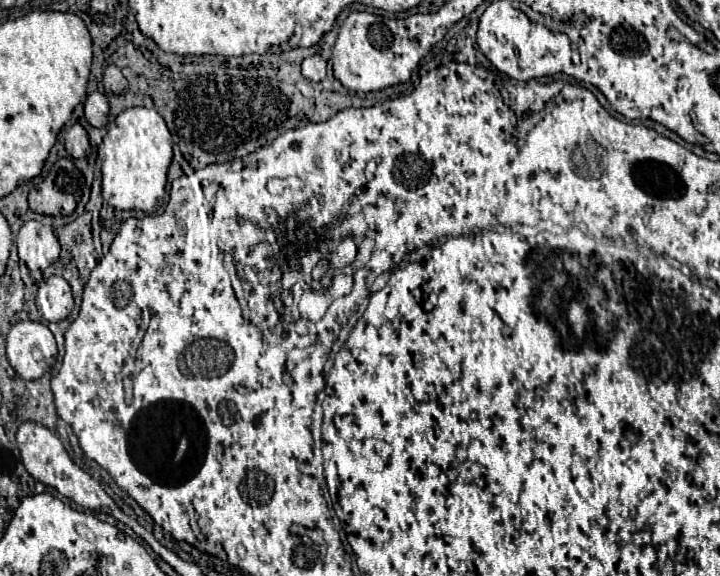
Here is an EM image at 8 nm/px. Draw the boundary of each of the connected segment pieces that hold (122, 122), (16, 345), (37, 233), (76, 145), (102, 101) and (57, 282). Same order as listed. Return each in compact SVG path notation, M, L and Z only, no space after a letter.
M133 107L117 115L115 121L109 123L107 135L103 137L103 143L99 146L99 158L102 161L102 196L109 205L121 211L135 209L135 211L145 211L145 213L155 213L161 207L163 197L165 197L167 171L173 159L173 149L171 149L171 133L163 117L155 109Z
M19 321L7 335L7 359L11 367L29 381L43 377L57 359L57 343L47 325Z
M27 221L17 233L19 259L31 269L47 269L59 259L59 241L51 227L39 221Z
M81 125L69 127L69 131L65 135L65 149L75 159L83 159L87 155L89 137L87 137L87 131Z
M91 93L85 101L85 119L93 127L105 127L109 121L109 103L103 93Z
M55 275L49 277L39 287L37 309L49 323L67 319L69 313L73 311L73 295L69 283L63 277L55 277Z

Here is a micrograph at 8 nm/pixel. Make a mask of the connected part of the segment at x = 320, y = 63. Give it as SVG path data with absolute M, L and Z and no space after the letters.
M311 55L303 61L303 77L317 83L325 79L325 59L321 55Z

